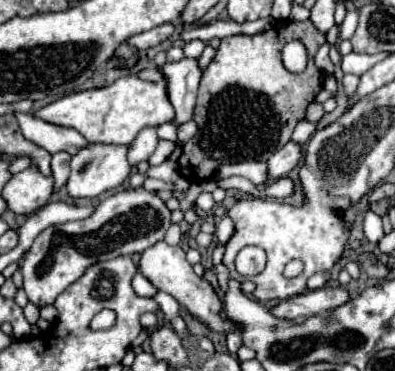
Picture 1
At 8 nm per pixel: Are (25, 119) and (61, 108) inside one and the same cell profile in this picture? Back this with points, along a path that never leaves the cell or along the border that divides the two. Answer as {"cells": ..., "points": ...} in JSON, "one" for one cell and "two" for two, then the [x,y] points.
{"cells":"two","points":[[32,112],[35,118],[42,119],[43,122],[75,129],[80,135],[83,135],[83,138],[89,140],[89,144]]}

